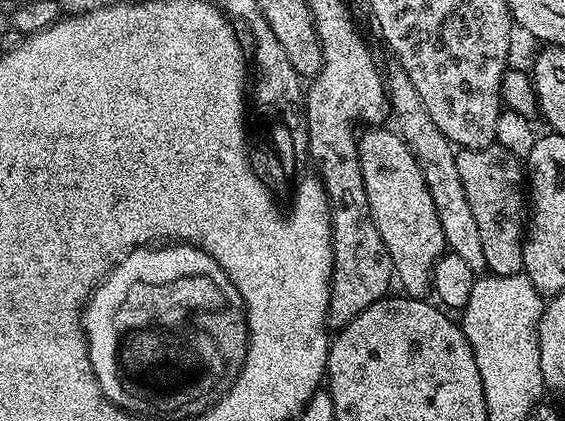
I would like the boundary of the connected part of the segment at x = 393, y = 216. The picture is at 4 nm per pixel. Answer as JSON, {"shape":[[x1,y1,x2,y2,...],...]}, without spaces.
{"shape":[[385,127,366,128,369,130,362,132,357,142,371,219,383,243,387,243,395,281,405,288,404,296,424,298,431,289,433,265,447,249,443,227,415,155,398,132,381,128]]}

